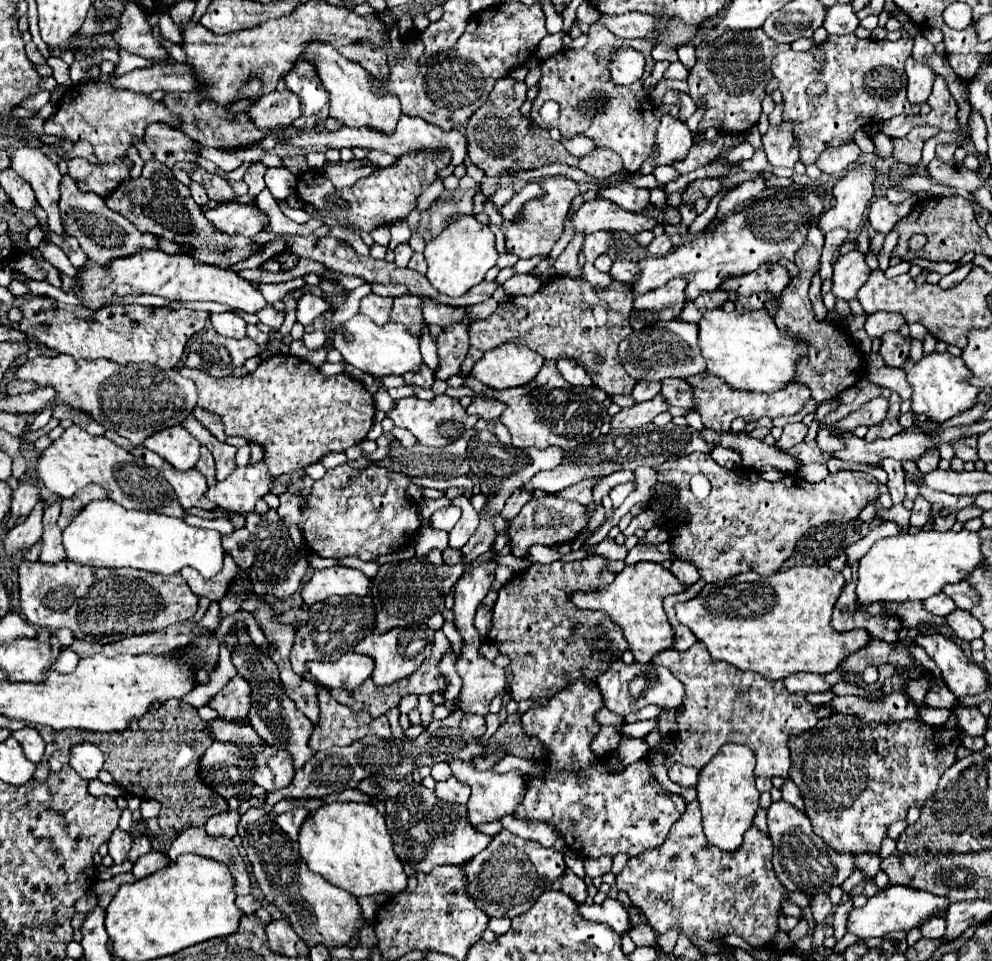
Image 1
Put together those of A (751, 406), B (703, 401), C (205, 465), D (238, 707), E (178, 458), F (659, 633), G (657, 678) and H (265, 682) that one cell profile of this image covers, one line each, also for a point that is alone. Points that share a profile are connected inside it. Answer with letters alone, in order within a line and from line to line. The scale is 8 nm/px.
A B
C
D
E
F
G
H

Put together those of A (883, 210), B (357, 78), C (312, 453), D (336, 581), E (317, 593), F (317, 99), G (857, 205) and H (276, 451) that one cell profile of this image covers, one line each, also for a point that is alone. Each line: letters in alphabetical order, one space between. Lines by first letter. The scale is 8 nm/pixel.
A
B
C H
D E
F
G

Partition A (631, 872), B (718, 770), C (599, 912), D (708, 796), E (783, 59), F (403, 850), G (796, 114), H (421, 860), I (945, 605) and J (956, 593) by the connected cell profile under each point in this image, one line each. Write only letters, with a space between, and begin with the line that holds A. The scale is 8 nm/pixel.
A
B D
C
E G
F H
I
J

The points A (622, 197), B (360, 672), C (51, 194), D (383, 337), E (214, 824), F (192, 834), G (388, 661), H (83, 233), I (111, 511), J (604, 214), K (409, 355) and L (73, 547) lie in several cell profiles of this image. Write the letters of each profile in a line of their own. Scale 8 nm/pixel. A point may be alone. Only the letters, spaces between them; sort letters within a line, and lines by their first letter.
A
B
C
D K
E
F
G
H
I L
J

